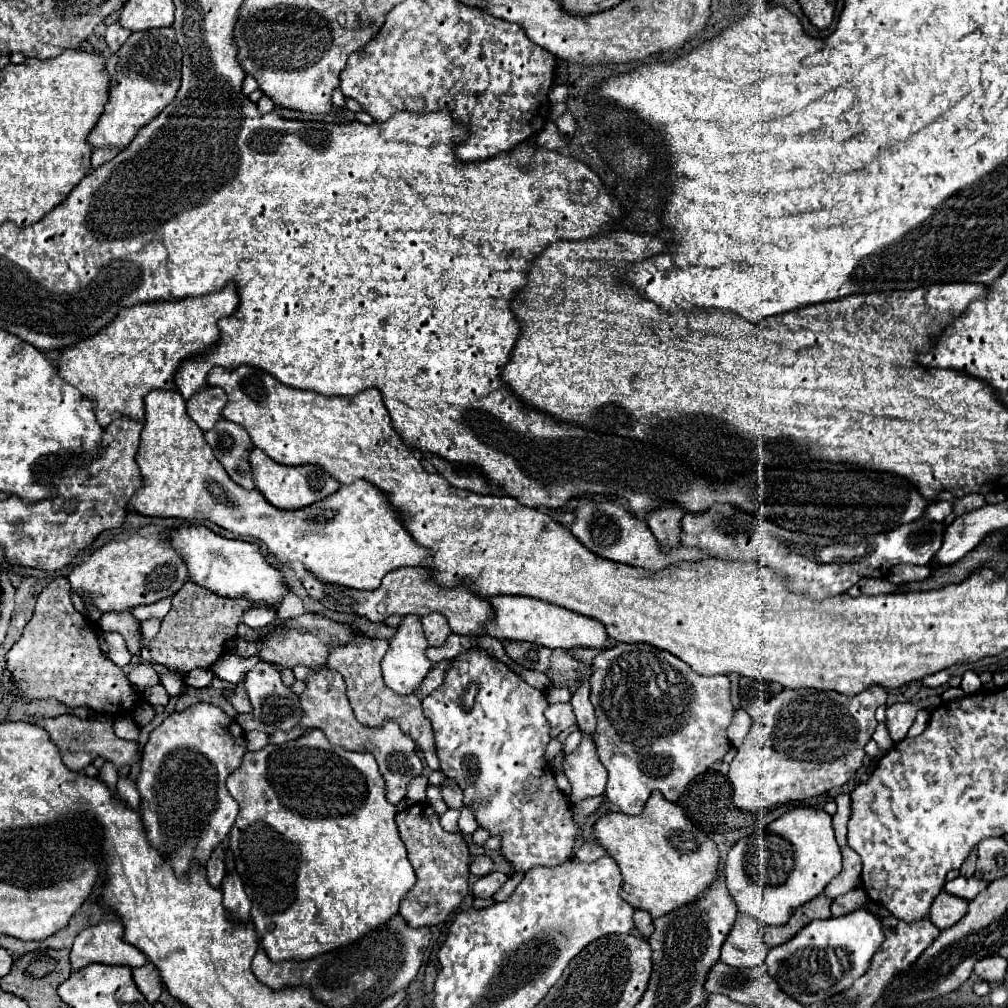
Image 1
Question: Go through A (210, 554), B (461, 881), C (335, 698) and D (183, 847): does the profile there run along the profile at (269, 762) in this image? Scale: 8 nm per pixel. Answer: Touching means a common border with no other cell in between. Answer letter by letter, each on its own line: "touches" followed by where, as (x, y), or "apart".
A: apart
B: touches (407, 859)
C: touches (361, 752)
D: touches (231, 795)

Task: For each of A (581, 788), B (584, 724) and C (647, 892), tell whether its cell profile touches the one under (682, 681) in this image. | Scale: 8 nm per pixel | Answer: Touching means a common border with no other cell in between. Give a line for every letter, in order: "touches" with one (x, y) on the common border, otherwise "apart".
A: touches (601, 763)
B: touches (592, 705)
C: touches (647, 800)

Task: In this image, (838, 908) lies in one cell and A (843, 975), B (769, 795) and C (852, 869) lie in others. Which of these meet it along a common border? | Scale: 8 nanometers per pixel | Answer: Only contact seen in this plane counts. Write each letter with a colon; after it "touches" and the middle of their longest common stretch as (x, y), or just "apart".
A: touches (847, 912)
B: apart
C: touches (844, 893)

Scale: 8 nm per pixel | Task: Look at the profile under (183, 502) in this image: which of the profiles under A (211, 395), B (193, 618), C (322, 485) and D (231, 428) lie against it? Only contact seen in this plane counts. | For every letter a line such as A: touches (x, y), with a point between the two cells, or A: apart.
A: touches (192, 419)
B: apart
C: touches (292, 509)
D: touches (223, 466)

